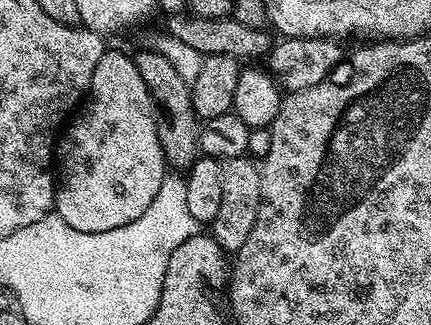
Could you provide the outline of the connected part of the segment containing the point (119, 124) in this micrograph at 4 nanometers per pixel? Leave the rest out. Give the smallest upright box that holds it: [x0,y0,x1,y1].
[53,50,166,230]

